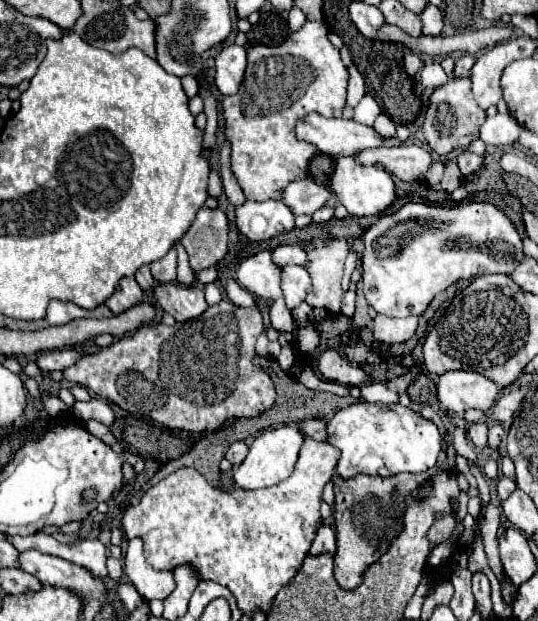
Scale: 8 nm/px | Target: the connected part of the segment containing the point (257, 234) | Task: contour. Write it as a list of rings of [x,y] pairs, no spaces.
[[[246,200],[234,208],[234,222],[248,240],[262,242],[290,232],[294,228],[294,214],[278,200]]]

